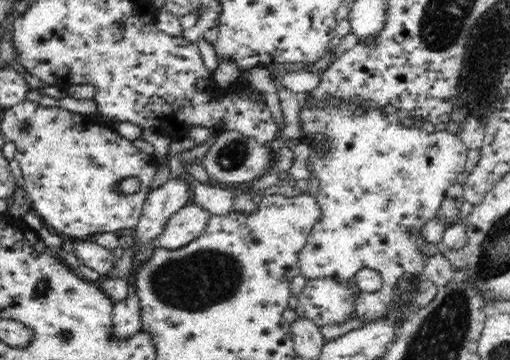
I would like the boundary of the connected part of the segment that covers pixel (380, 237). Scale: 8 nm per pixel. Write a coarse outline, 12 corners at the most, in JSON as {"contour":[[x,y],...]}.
{"contour":[[299,95],[321,210],[306,279],[363,325],[414,305],[424,225],[464,172],[448,131]]}

